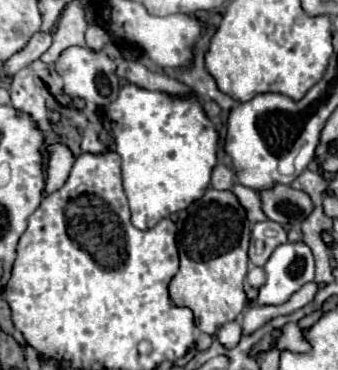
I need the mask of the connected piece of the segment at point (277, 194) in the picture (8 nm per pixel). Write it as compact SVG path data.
M272 186L270 190L260 190L262 212L266 218L282 224L284 228L298 228L300 222L312 212L312 200L306 192L294 190L292 186Z

